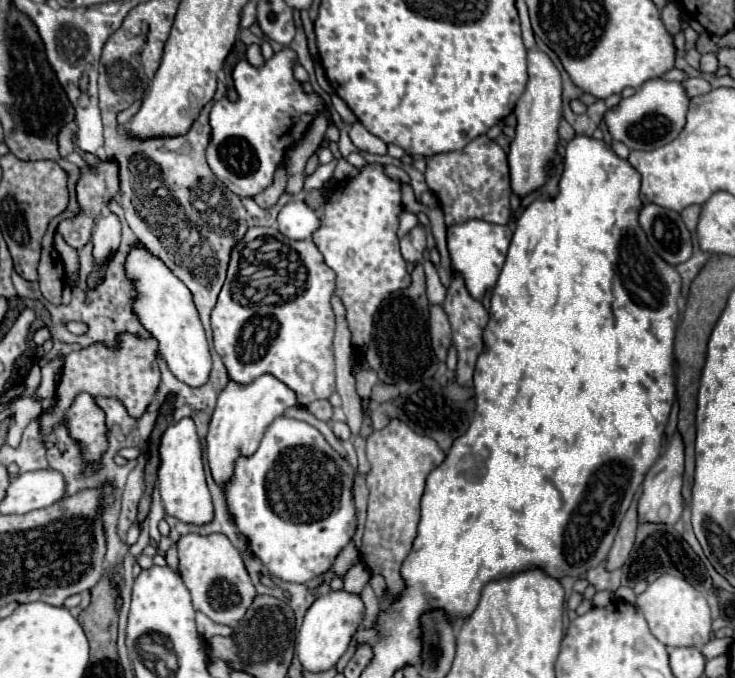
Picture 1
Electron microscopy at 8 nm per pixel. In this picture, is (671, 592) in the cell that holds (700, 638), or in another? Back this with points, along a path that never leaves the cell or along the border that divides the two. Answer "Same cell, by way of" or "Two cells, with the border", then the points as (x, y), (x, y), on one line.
Same cell, by way of (693, 616)

